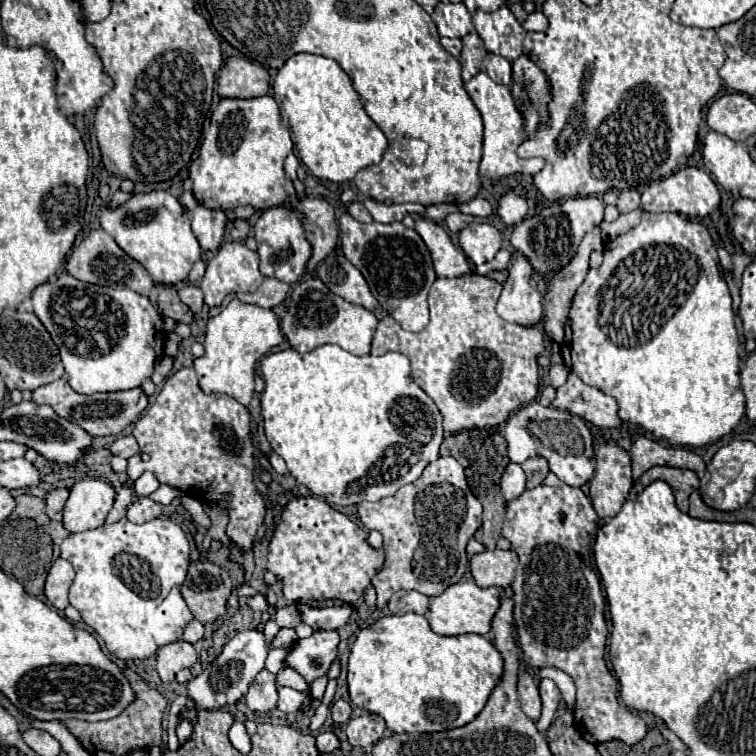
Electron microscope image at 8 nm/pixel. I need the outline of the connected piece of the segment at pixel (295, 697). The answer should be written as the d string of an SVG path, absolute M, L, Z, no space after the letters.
M280 687L278 689L278 711L282 713L294 713L302 707L306 695L300 695L300 691L292 691L290 687Z

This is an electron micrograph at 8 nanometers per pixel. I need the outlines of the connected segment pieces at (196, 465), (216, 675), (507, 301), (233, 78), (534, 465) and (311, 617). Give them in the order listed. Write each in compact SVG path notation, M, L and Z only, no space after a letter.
M192 367L180 369L164 381L164 387L156 401L146 409L146 413L138 419L132 429L140 445L140 453L128 459L127 476L136 481L144 471L152 471L160 483L180 489L182 493L194 495L196 499L210 501L228 511L228 527L226 535L242 549L252 549L254 535L258 527L264 523L266 505L262 495L254 485L254 443L250 435L250 413L244 405L228 395L204 395L198 387L196 371Z
M258 629L240 631L224 645L222 653L206 669L202 669L200 675L192 677L186 683L186 693L188 693L188 699L192 699L194 707L184 709L178 715L180 721L176 725L176 737L178 737L180 745L184 745L194 735L194 725L198 721L198 715L196 715L198 711L202 711L202 709L222 709L224 705L230 703L230 699L240 699L240 697L246 695L252 679L264 669L268 649L270 649L270 645L268 645L266 635L262 631L258 631Z
M518 253L508 267L508 277L504 281L502 295L496 303L496 313L518 325L536 325L542 319L542 295L530 285L532 265L526 255Z
M230 57L218 73L220 97L260 97L270 91L270 73L256 61L246 57Z
M532 457L528 461L522 463L522 469L526 473L526 489L534 489L538 487L546 475L548 475L548 461L544 457Z
M296 605L302 623L310 625L312 629L338 629L348 623L352 615L350 605L334 605L334 607L310 607L310 605Z

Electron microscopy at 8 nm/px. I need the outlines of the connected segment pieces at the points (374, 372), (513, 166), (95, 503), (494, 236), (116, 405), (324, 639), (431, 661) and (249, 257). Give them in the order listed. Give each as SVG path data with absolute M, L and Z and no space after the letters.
M320 345L314 351L308 351L300 355L296 349L284 349L270 353L262 357L260 361L262 377L264 377L264 391L260 397L260 407L262 407L262 417L264 417L264 431L266 439L272 445L274 453L278 453L284 461L292 477L306 485L314 495L324 497L330 505L358 505L362 501L380 501L382 497L392 497L402 485L408 485L416 481L422 471L426 469L428 463L438 459L438 449L442 443L442 415L436 407L436 403L414 383L410 375L410 361L402 353L386 353L386 355L352 355L344 351L338 345Z
M484 71L474 75L464 87L466 87L470 99L474 101L474 105L478 107L482 121L484 121L484 155L482 155L482 163L480 163L480 175L498 179L498 177L512 175L512 173L534 175L541 171L546 163L544 159L540 159L540 157L521 159L516 155L518 145L524 141L524 131L522 131L524 125L520 119L520 111L516 111L510 89L502 83L492 81Z
M82 479L74 483L64 505L64 529L70 533L80 533L104 525L114 499L114 487L102 479Z
M470 223L458 233L458 243L468 259L476 265L494 259L500 249L502 237L496 227L490 223Z
M58 379L58 381L52 381L48 385L38 387L36 391L32 391L32 399L38 405L50 405L60 417L76 423L78 427L82 427L92 437L122 433L134 419L138 419L138 415L148 405L148 397L142 393L140 387L130 389L130 391L116 391L116 393L80 395L68 387L66 379Z
M314 631L310 637L298 639L296 655L288 655L286 663L312 683L316 677L328 673L332 661L336 659L338 643L340 637L336 631Z
M404 613L404 615L388 615L388 617L380 617L378 621L374 621L372 625L368 627L362 627L352 643L352 649L350 649L350 657L348 657L348 693L350 693L350 701L352 705L356 705L358 709L362 711L368 711L368 713L374 713L374 715L380 715L388 729L392 733L434 733L434 731L446 731L446 729L454 729L454 727L462 727L466 723L470 723L486 705L488 701L488 695L492 693L492 689L496 687L496 683L500 681L500 675L502 675L502 657L500 653L494 649L494 645L482 637L482 635L476 635L476 633L466 633L466 635L452 635L452 637L446 637L446 635L438 635L430 629L428 625L428 619L424 615L418 615L418 613Z
M242 241L224 243L218 249L218 253L210 259L206 273L202 277L200 289L204 293L204 303L208 307L214 307L214 305L220 305L228 293L254 293L264 281L264 275L260 273L258 263L260 263L258 253L250 251Z

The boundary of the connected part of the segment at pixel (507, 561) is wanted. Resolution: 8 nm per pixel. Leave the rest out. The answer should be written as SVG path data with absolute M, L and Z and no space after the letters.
M482 551L470 559L470 573L478 587L508 587L514 579L518 555L514 551Z

